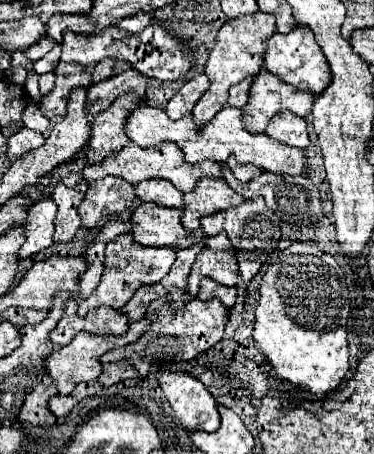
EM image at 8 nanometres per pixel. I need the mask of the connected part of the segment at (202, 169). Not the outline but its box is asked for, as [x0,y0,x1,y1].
[84,141,222,193]

